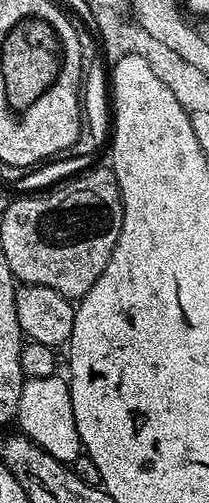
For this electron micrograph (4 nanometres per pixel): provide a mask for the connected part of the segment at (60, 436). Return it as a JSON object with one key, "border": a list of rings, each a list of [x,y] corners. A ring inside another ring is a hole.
{"border":[[[59,375],[25,379],[16,417],[21,433],[34,440],[39,447],[59,462],[70,464],[81,457],[83,446],[74,424],[73,402],[67,381]]]}

